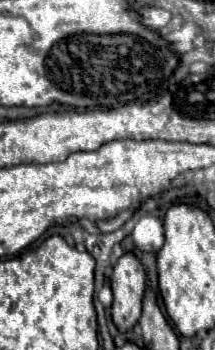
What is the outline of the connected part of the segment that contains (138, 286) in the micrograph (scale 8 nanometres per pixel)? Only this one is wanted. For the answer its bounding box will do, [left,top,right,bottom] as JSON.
[111,254,145,332]

